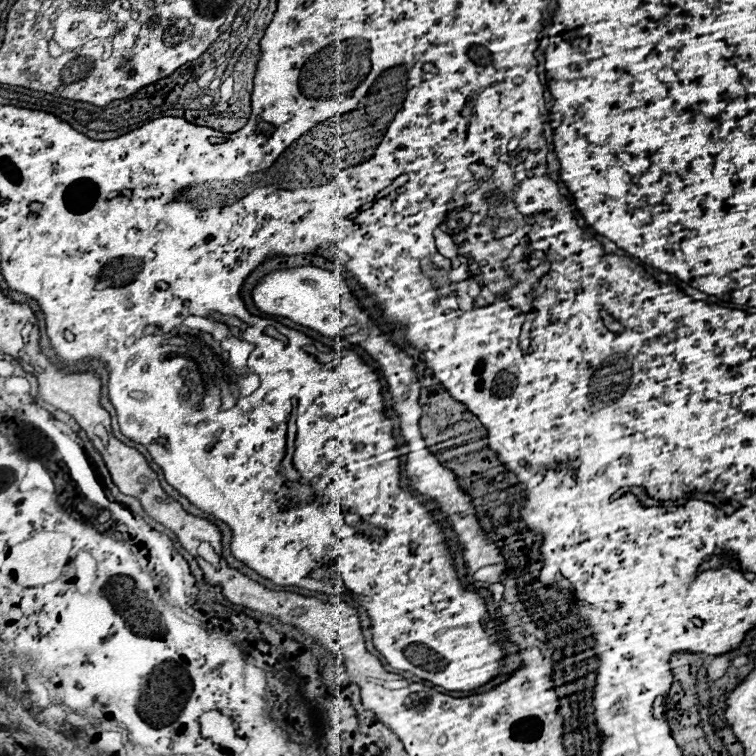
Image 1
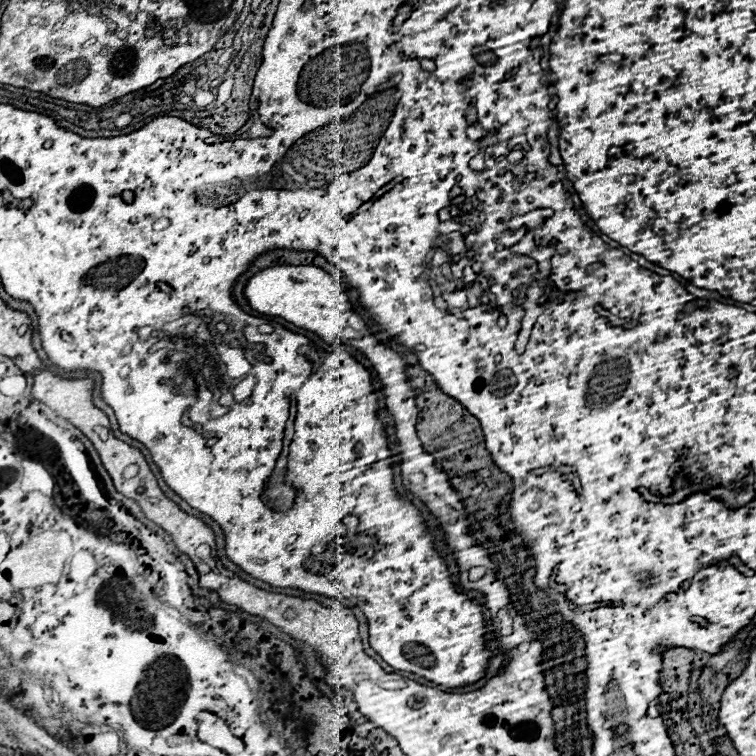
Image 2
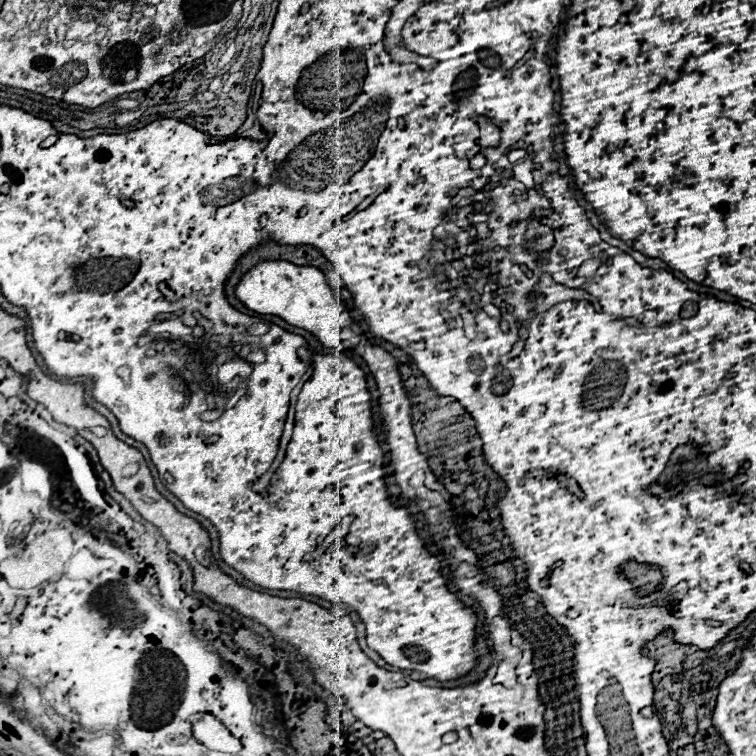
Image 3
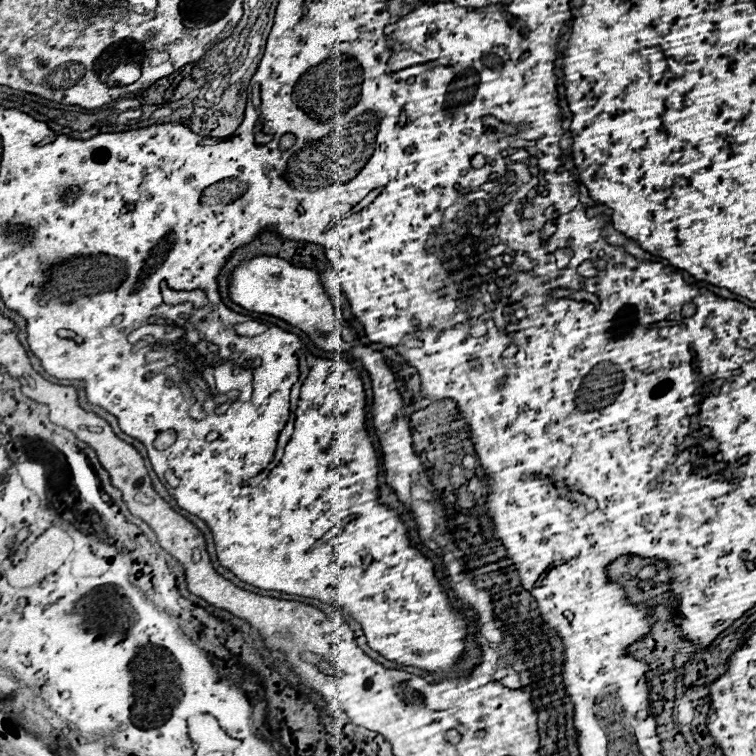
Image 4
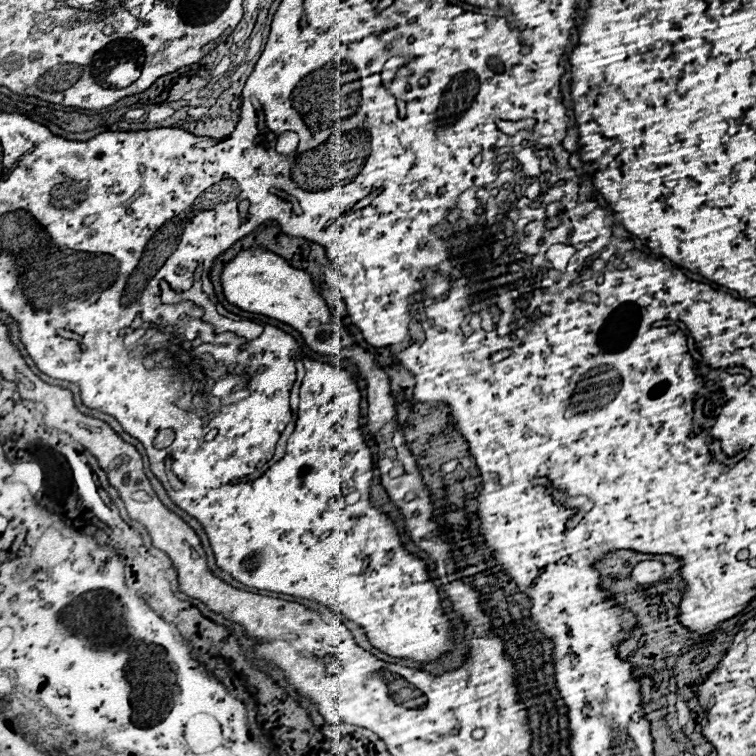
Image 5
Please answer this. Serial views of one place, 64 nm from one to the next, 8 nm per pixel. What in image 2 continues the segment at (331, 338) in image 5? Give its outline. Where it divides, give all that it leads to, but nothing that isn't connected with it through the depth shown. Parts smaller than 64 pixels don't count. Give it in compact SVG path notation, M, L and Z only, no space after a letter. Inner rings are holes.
M270 266L260 272L256 272L248 284L244 286L244 296L252 310L260 314L272 314L282 316L284 320L292 322L294 326L312 330L328 344L334 344L338 340L338 334L346 326L362 325L363 330L367 325L357 313L352 315L350 302L342 290L342 286L326 274L318 266ZM346 316L350 316L346 324Z

